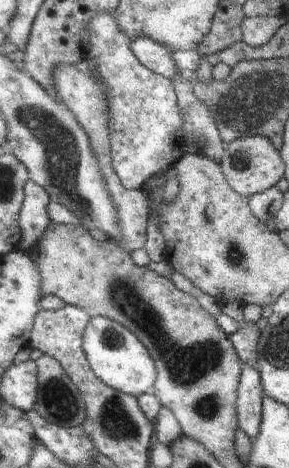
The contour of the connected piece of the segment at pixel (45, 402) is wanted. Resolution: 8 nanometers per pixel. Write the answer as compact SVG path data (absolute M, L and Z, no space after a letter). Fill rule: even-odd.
M52 356L36 361L39 366L38 403L34 412L46 421L71 428L87 420L86 400L63 365Z

